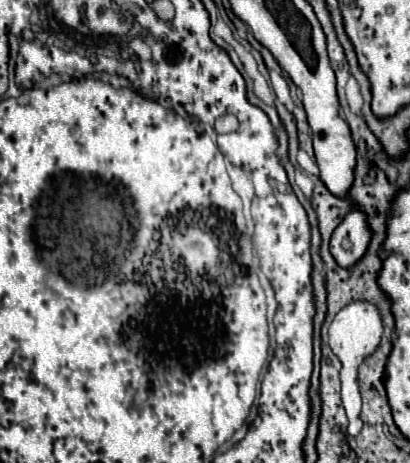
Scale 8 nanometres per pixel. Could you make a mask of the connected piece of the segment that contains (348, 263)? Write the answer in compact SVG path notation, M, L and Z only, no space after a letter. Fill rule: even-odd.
M352 208L342 224L334 230L330 240L330 252L342 268L352 268L364 254L370 244L370 224L366 224L366 214Z

